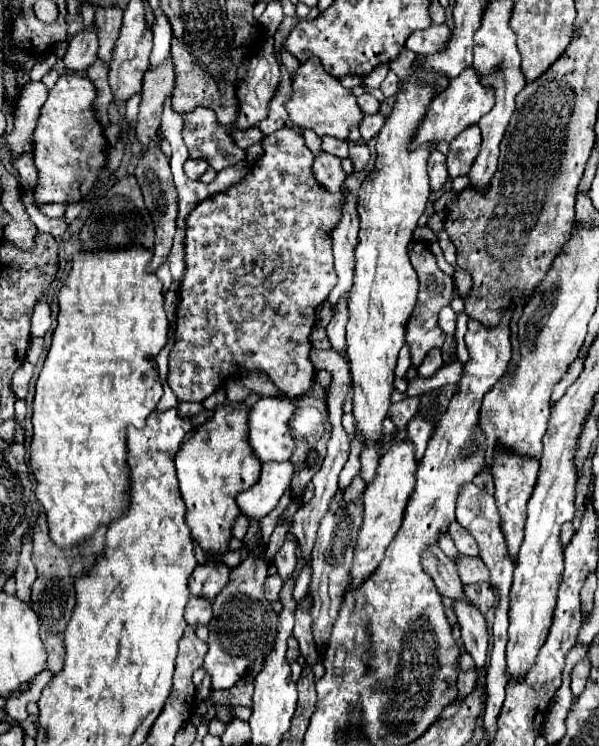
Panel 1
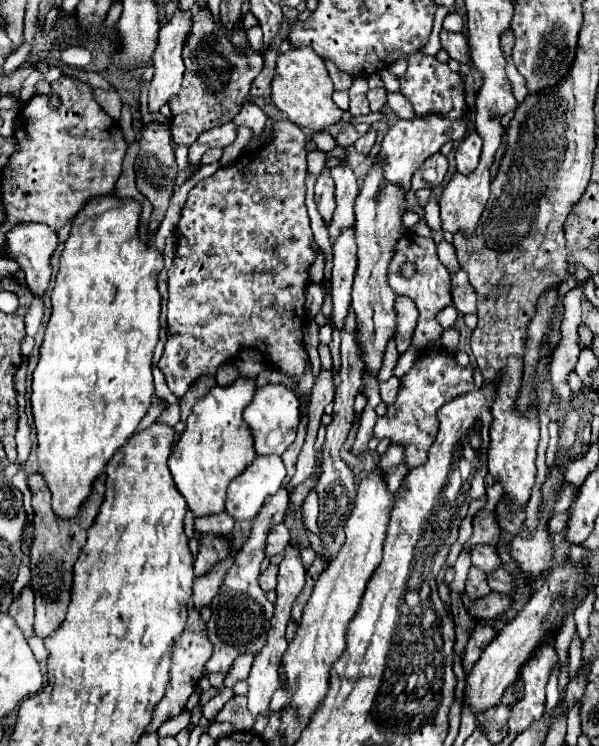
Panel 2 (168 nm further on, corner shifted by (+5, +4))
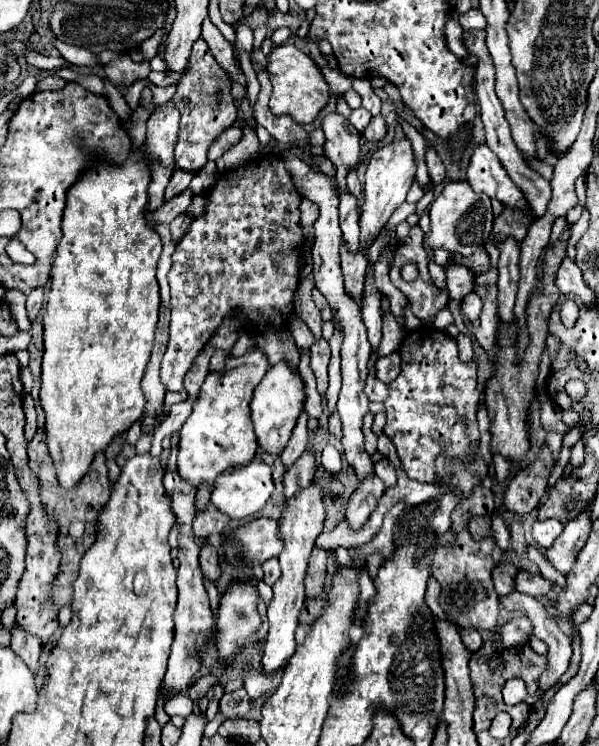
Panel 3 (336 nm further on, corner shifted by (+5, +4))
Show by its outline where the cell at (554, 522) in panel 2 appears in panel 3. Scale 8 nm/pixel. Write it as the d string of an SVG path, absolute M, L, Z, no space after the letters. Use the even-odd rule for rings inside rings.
M548 519L548 521L536 521L532 527L532 537L538 545L542 547L550 547L554 543L554 539L562 533L562 523L556 519Z

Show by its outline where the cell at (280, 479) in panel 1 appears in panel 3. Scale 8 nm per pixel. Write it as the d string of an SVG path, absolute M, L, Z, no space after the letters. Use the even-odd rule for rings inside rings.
M254 459L252 463L238 467L234 471L228 471L228 475L220 475L220 479L216 479L214 491L212 491L212 505L220 513L228 515L230 519L244 519L258 513L270 499L272 491L274 491L274 481L272 481L270 465Z

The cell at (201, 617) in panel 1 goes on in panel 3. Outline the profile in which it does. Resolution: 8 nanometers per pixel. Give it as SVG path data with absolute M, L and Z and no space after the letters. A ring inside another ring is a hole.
M204 543L200 549L200 567L202 567L204 577L208 577L212 583L218 583L220 563L218 563L218 553L210 543Z

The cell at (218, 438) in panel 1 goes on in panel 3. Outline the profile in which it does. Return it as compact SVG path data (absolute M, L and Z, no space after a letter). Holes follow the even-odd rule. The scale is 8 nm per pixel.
M252 349L242 357L228 357L226 367L218 373L208 373L198 399L194 403L192 415L180 429L178 443L178 475L200 487L202 483L214 483L214 479L228 469L248 465L258 449L252 419L250 419L250 399L256 385L268 371L268 361L260 349Z

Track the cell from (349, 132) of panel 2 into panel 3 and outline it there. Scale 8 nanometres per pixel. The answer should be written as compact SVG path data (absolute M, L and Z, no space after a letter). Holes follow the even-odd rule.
M338 113L324 117L322 129L326 135L324 153L336 167L336 183L340 191L348 191L346 177L358 165L360 157L360 135L348 119Z

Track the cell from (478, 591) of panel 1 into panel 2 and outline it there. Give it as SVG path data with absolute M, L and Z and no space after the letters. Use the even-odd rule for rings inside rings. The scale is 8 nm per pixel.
M470 567L468 579L466 579L466 595L470 599L480 599L490 593L490 587L486 583L486 573L480 571L478 567Z

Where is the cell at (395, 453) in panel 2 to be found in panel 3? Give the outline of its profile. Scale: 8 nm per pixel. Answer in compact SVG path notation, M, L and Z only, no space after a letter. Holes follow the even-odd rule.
M368 473L360 481L358 489L352 493L352 497L348 501L348 511L346 511L346 517L354 531L358 531L368 521L368 517L372 515L372 511L376 509L376 505L380 501L380 497L384 495L384 491L386 491L386 485L376 473Z

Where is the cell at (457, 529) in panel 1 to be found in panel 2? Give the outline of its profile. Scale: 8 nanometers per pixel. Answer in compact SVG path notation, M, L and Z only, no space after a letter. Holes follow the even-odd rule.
M476 545L472 549L472 563L478 569L486 571L486 575L490 575L492 571L496 571L502 565L502 561L498 557L498 551L494 547L490 547L490 545Z

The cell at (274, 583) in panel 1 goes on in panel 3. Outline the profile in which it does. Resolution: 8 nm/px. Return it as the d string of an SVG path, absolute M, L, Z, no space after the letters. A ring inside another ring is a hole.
M268 559L268 563L264 563L262 569L264 569L264 579L262 579L262 581L264 581L266 585L274 585L276 579L280 577L280 565L278 565L278 559Z

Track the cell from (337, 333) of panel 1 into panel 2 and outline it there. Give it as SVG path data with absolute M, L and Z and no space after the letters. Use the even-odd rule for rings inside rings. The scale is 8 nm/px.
M352 227L340 231L340 239L334 243L334 267L332 267L332 303L334 303L334 325L342 329L348 305L350 291L356 275L356 237Z

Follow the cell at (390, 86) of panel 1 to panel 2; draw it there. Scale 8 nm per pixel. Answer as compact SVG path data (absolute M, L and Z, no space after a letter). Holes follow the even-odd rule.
M370 89L368 91L368 103L370 103L370 109L374 113L382 111L382 107L386 105L386 91L384 89Z

